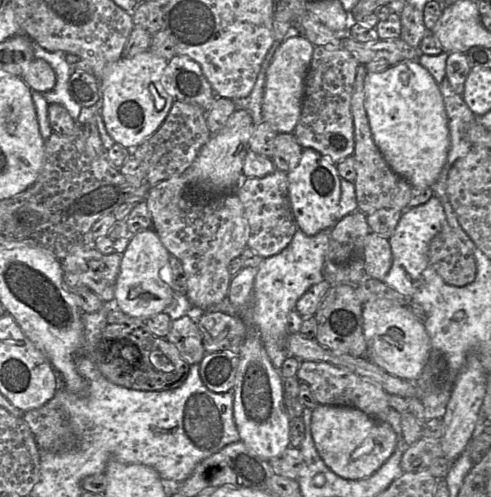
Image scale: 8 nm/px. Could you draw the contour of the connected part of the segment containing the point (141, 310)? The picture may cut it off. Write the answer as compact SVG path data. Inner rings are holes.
M153 228L134 234L122 256L120 272L116 280L114 306L142 320L164 312L172 303L175 293L168 283L169 258L170 252L162 244Z

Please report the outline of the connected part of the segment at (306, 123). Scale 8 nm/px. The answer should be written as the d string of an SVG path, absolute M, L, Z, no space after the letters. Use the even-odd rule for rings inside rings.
M315 46L306 73L302 112L293 134L303 149L313 149L334 164L354 154L351 101L358 65L341 46Z

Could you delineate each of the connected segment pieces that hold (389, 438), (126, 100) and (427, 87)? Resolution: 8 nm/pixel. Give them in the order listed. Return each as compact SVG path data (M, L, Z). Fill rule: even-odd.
M319 404L312 411L311 433L326 466L348 480L360 480L372 475L392 455L397 445L397 435L388 422L378 421L351 406Z
M147 50L132 58L121 57L104 69L100 80L100 114L116 143L138 147L163 124L174 102L161 84L167 64L166 59Z
M403 60L385 71L367 73L364 89L373 140L391 169L412 188L432 187L450 148L448 118L439 84L416 60Z

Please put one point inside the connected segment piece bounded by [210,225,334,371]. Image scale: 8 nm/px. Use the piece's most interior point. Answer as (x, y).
(282, 279)

